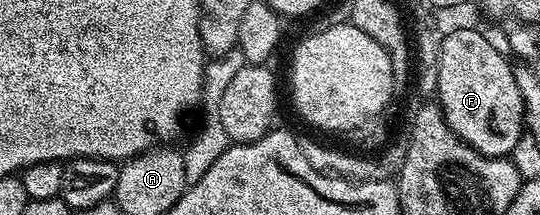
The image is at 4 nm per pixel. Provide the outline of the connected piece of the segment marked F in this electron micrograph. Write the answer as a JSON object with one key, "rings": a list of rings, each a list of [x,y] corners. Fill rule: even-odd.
{"rings":[[[458,27],[455,31],[447,30],[443,37],[443,48],[440,49],[439,83],[436,92],[442,116],[446,118],[447,125],[454,130],[456,137],[463,139],[472,149],[476,149],[479,155],[497,159],[513,156],[518,142],[524,139],[524,112],[520,89],[516,89],[516,77],[511,60],[503,55],[480,32],[473,31],[470,27]]]}

